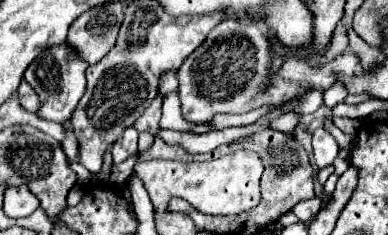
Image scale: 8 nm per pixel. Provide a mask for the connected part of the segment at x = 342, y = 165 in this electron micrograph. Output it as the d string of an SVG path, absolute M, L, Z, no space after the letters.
M341 149L339 151L339 155L337 155L337 159L335 159L335 163L333 163L334 173L338 176L341 176L347 167L349 167L349 151L345 151L345 149Z

